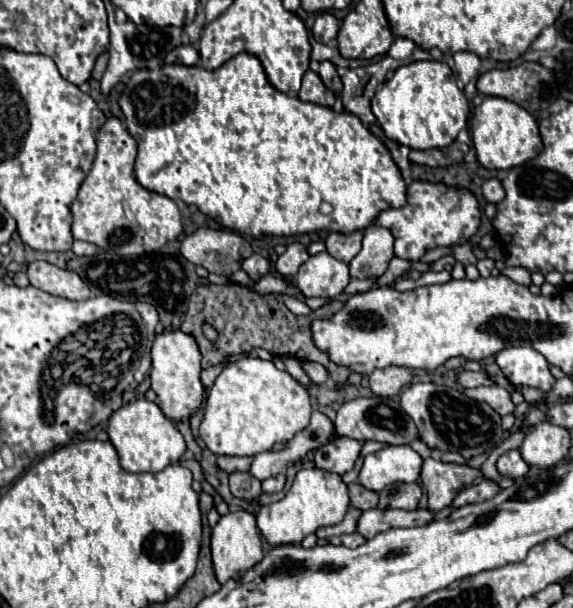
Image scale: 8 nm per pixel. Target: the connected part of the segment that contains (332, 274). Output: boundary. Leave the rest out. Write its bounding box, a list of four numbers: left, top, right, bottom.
[297,253,349,297]

